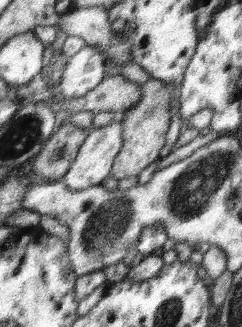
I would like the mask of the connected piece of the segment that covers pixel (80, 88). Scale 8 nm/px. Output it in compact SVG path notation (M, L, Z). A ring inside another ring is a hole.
M95 46L84 47L70 58L63 74L61 94L67 98L82 98L99 87L107 76L106 55Z

